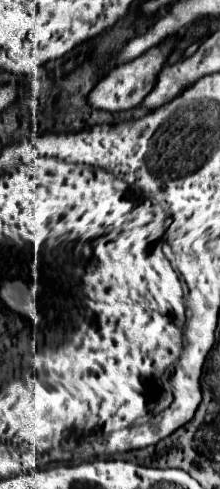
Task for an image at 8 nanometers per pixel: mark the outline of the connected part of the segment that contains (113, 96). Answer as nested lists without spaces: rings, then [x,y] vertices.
[[[168,39],[166,43],[162,43],[160,47],[154,47],[150,51],[146,51],[146,55],[124,63],[122,67],[110,71],[106,77],[102,77],[96,87],[90,91],[88,95],[88,105],[94,109],[102,109],[102,111],[110,111],[110,113],[118,113],[118,111],[128,111],[132,107],[138,107],[142,103],[142,99],[152,91],[154,81],[158,71],[162,69],[162,63],[166,61],[166,57],[170,55],[170,47],[172,41]]]

